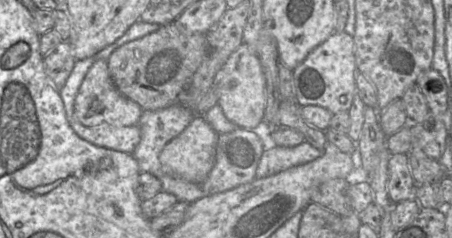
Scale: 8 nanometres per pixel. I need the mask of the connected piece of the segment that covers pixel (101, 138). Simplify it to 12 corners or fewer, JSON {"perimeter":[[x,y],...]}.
{"perimeter":[[69,125],[91,144],[128,154],[141,138],[138,125]]}

